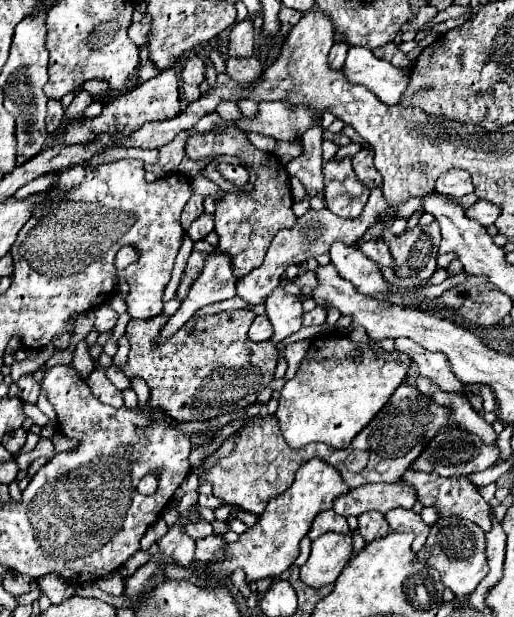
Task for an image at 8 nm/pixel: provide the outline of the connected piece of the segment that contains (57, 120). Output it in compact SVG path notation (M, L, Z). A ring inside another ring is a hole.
M50 99L47 103L47 119L45 127L47 133L53 133L62 123L64 110L58 100Z

